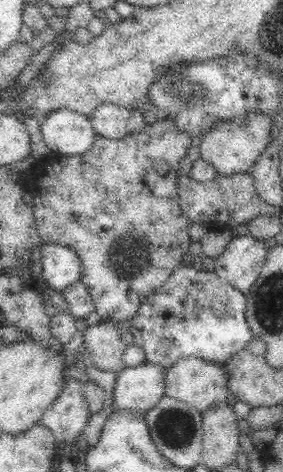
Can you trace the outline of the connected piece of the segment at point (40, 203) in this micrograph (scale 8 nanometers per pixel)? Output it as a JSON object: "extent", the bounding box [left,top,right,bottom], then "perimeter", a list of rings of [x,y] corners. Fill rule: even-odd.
{"extent":[34,116,193,323],"perimeter":[[[158,116],[157,120],[152,124],[147,124],[140,131],[140,133],[129,133],[122,139],[112,140],[106,139],[101,135],[94,137],[94,143],[92,143],[92,149],[82,155],[58,157],[58,155],[52,155],[52,159],[48,163],[44,163],[44,169],[42,173],[36,175],[34,179],[34,185],[36,185],[36,191],[38,191],[38,199],[36,199],[36,205],[34,207],[34,214],[36,217],[36,224],[38,234],[44,244],[58,244],[69,247],[74,250],[80,262],[82,262],[82,271],[80,271],[80,281],[86,285],[90,297],[94,302],[94,311],[98,313],[101,320],[110,320],[111,322],[119,323],[130,319],[131,316],[136,315],[140,301],[147,295],[154,293],[156,289],[162,287],[163,284],[168,281],[168,278],[182,266],[184,263],[183,258],[189,255],[188,247],[193,241],[190,240],[188,234],[188,225],[191,225],[191,221],[188,217],[185,217],[185,213],[180,208],[180,196],[178,196],[178,169],[180,160],[186,157],[189,150],[193,147],[191,143],[192,134],[188,130],[180,130],[174,118],[168,116]],[[163,159],[169,164],[169,170],[165,175],[159,175],[152,168],[154,160]]]}

